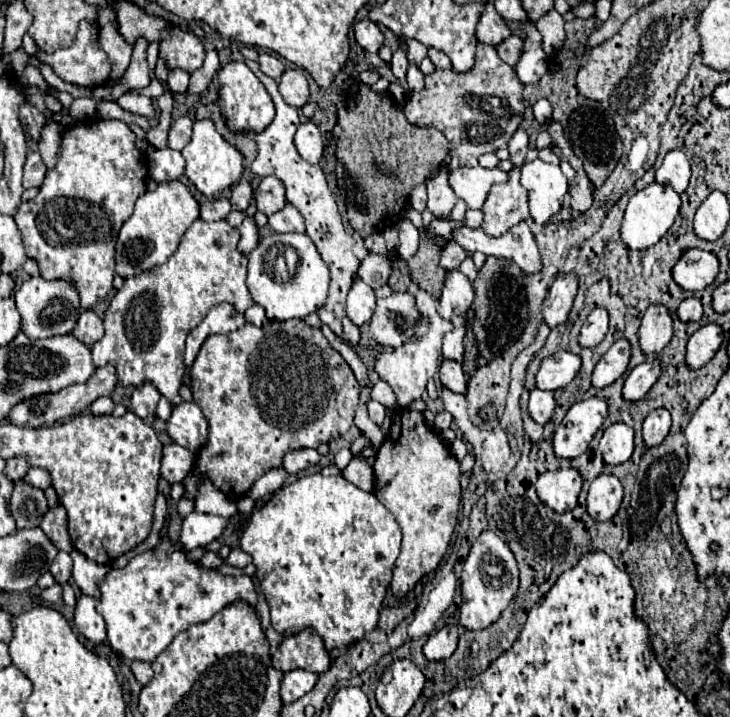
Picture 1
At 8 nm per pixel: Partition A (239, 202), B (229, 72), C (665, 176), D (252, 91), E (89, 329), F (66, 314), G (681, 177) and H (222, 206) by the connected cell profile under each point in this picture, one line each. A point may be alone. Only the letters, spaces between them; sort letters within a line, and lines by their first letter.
A
B D
C G
E
F
H

